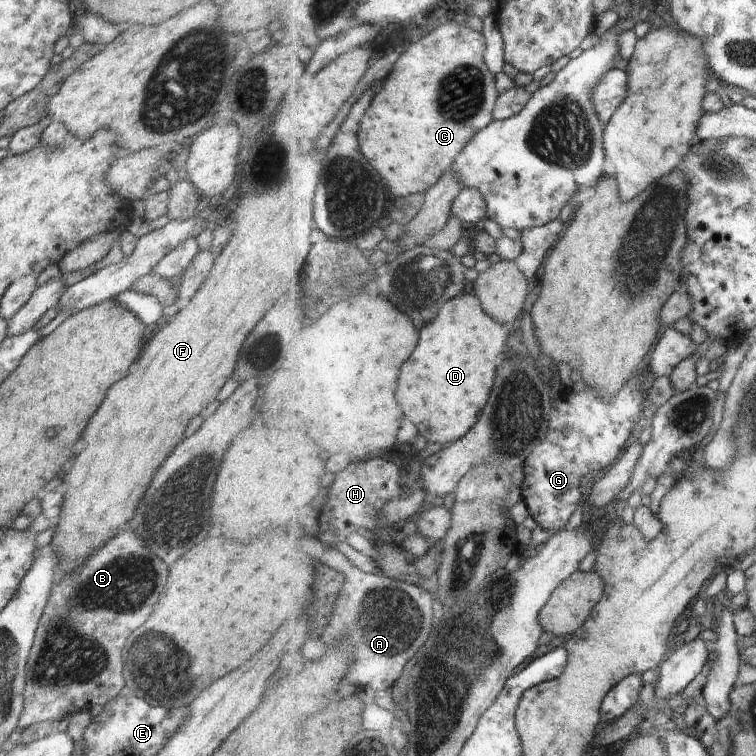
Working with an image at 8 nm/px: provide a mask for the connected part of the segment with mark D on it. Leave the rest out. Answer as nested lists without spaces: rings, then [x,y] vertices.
[[[473,289],[466,290],[458,298],[450,299],[442,308],[442,314],[422,330],[422,342],[416,354],[414,358],[410,358],[410,362],[406,362],[406,370],[402,370],[398,400],[402,402],[404,410],[412,416],[412,420],[418,424],[426,440],[438,442],[446,447],[446,444],[465,437],[478,424],[482,410],[490,402],[490,394],[498,376],[498,358],[504,352],[508,336],[510,334],[506,326],[486,312],[481,298]]]

